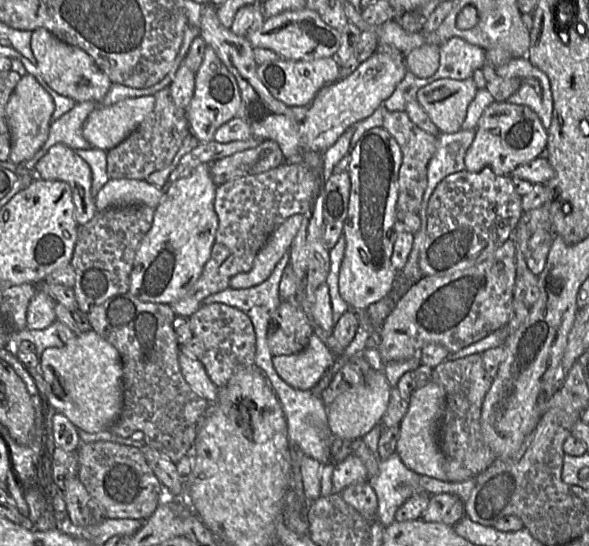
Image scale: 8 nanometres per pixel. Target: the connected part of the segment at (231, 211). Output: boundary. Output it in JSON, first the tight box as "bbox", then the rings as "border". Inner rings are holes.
{"bbox":[169,162,319,316],"border":[[[284,162],[265,172],[230,180],[217,186],[214,210],[218,228],[210,257],[187,293],[169,304],[175,315],[191,316],[206,297],[229,287],[233,276],[251,269],[255,256],[273,231],[287,218],[304,214],[312,198],[319,196],[315,172],[305,163]]]}

